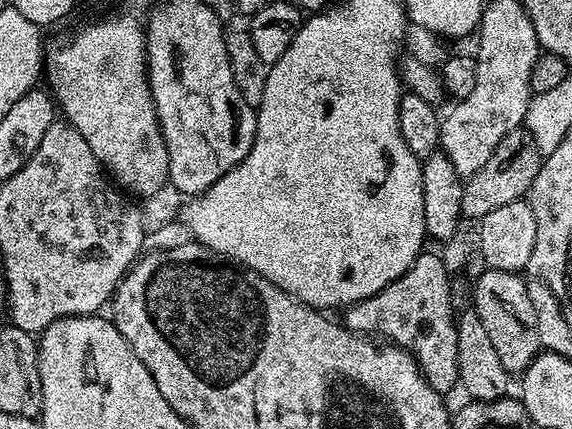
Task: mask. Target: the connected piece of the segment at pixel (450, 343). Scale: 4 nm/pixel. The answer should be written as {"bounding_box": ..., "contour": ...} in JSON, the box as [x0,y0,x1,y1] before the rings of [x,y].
{"bounding_box":[345,250,458,394],"contour":[[[423,250],[396,282],[345,309],[345,327],[359,334],[385,338],[405,348],[418,363],[426,380],[437,392],[446,394],[458,379],[458,321],[452,291],[452,275],[446,264],[430,250]]]}

